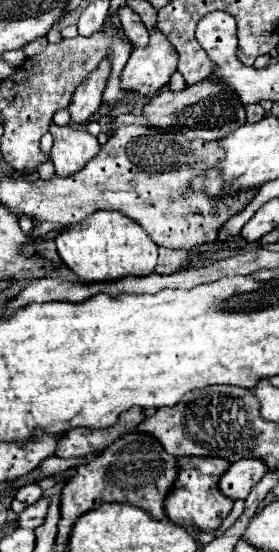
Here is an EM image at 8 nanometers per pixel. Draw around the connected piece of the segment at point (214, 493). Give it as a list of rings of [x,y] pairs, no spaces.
[[[181,457],[175,493],[167,497],[167,517],[177,525],[195,525],[201,531],[215,531],[233,509],[233,499],[225,497],[219,489],[219,479],[229,465],[231,463],[221,457]]]

